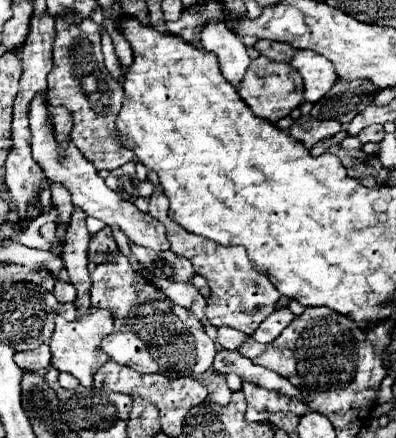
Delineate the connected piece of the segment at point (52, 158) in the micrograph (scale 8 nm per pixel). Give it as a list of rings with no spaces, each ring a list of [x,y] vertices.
[[[35,98],[31,102],[29,108],[29,130],[31,130],[31,148],[33,148],[33,160],[43,168],[45,176],[51,182],[61,182],[73,200],[73,206],[79,206],[87,216],[95,216],[99,220],[103,220],[107,226],[119,228],[125,232],[125,236],[143,248],[149,250],[167,250],[167,240],[165,240],[165,228],[161,222],[157,222],[153,216],[139,212],[137,206],[129,200],[123,200],[117,192],[113,192],[103,178],[97,176],[97,170],[93,164],[89,164],[89,160],[85,160],[85,156],[73,146],[69,144],[63,160],[57,158],[57,142],[53,136],[53,128],[47,122],[47,104],[43,98]]]

